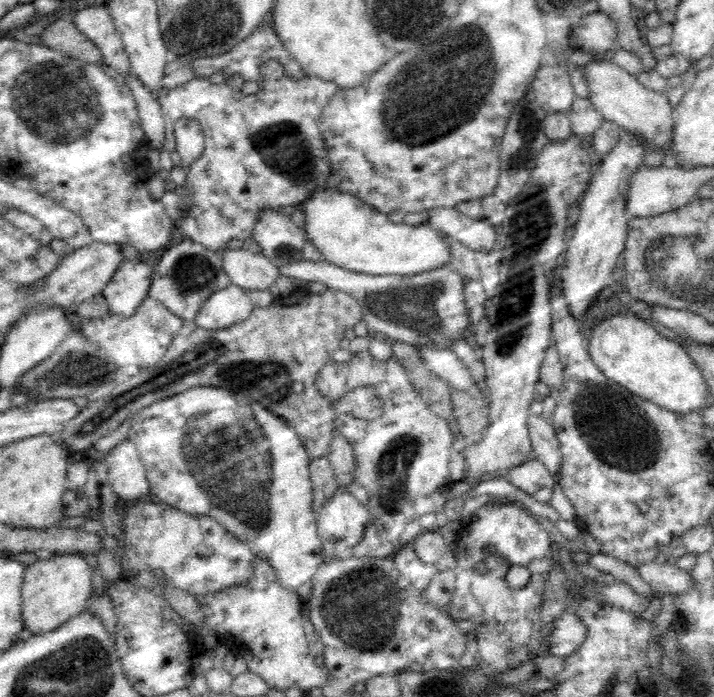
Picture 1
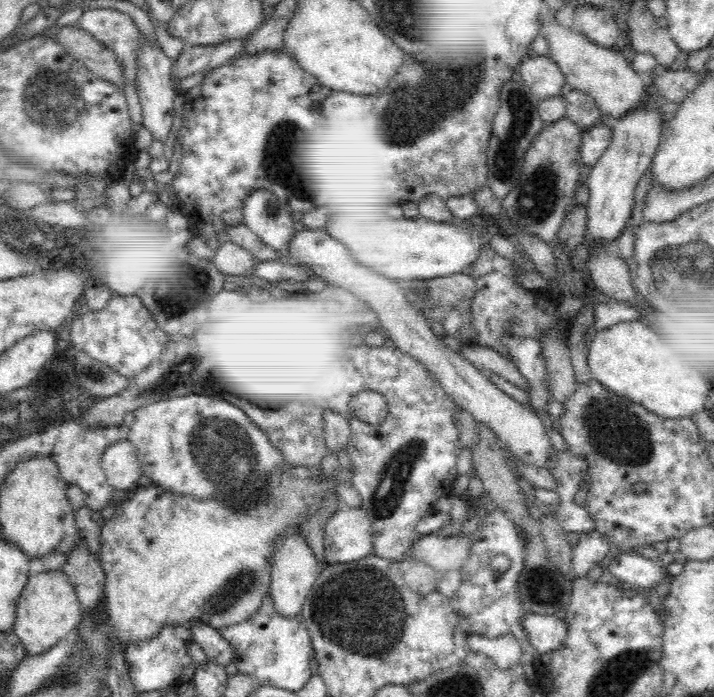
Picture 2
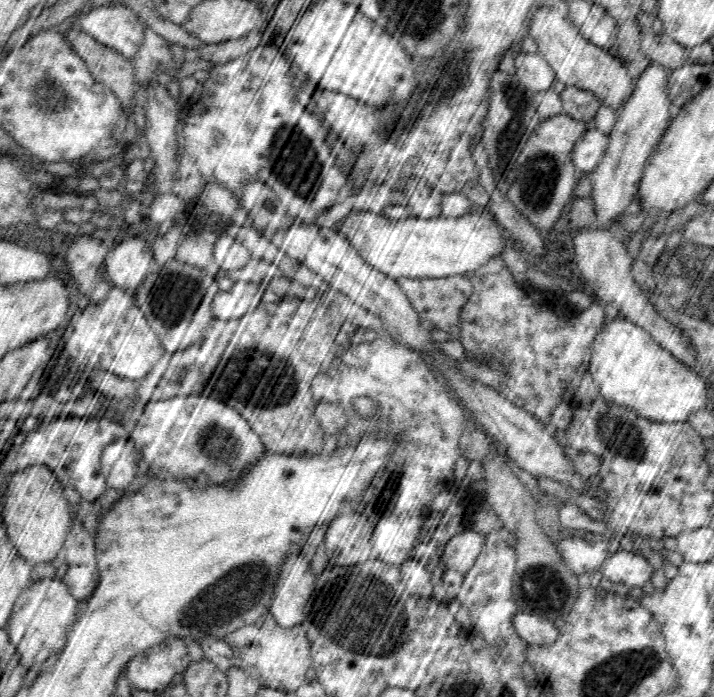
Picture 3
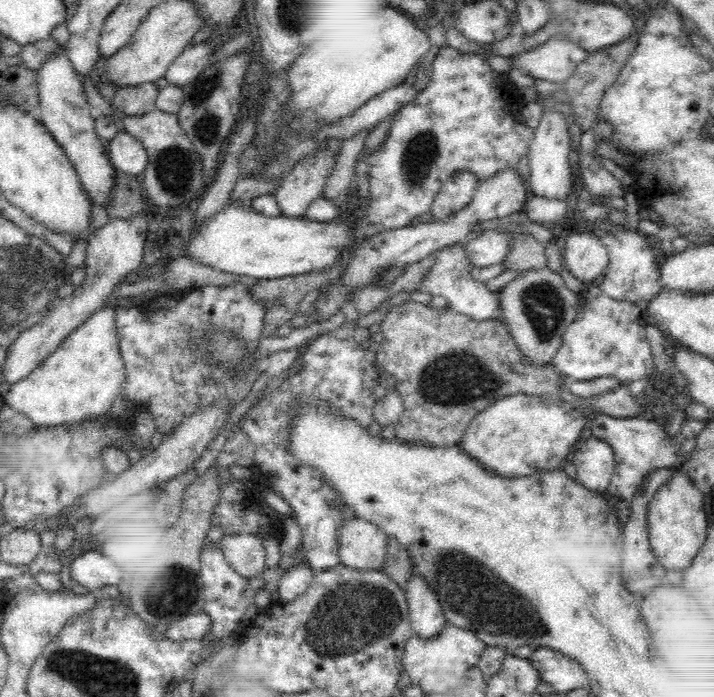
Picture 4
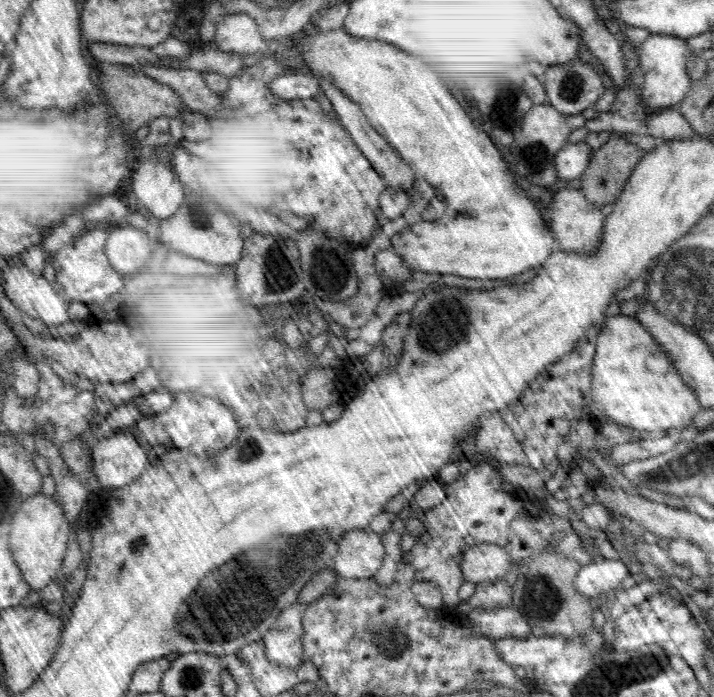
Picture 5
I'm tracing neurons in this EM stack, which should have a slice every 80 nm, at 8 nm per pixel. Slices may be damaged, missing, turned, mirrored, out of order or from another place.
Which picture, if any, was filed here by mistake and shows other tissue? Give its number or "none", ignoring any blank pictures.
none

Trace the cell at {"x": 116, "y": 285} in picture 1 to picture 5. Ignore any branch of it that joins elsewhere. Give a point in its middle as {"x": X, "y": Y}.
{"x": 128, "y": 248}

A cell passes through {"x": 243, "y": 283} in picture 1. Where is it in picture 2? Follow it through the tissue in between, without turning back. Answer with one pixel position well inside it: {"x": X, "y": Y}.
{"x": 231, "y": 259}

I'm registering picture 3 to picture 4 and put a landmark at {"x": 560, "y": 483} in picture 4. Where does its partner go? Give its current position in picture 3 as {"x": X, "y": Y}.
{"x": 153, "y": 483}

